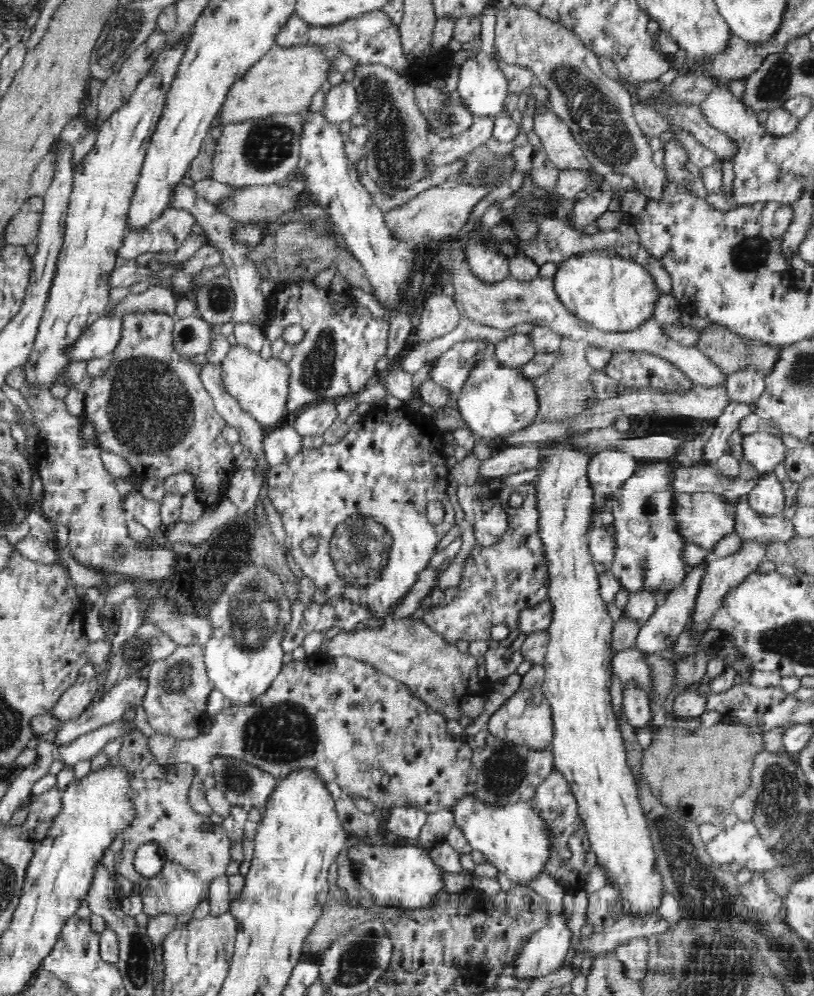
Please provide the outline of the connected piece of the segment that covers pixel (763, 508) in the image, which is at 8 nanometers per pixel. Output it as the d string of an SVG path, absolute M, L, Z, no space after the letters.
M774 471L764 474L759 486L747 494L747 501L750 508L755 510L759 516L776 516L784 510L783 484L779 482Z

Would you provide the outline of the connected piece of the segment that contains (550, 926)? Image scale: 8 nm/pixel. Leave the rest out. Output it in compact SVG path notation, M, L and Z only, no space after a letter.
M568 915L549 916L546 926L538 930L522 946L522 955L514 966L516 980L537 979L555 973L564 965L566 954L572 947L574 932L568 925Z

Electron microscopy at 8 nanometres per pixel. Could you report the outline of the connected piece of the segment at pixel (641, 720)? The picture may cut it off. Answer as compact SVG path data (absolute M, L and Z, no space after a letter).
M632 685L624 689L623 706L626 723L632 725L632 728L642 730L642 728L652 726L654 711L646 699L646 695L640 689L636 689Z

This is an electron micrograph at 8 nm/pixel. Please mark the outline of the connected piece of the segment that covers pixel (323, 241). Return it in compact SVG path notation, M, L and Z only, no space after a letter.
M287 223L274 234L266 236L262 243L252 248L250 252L249 256L257 267L265 264L269 272L268 281L274 285L284 282L312 282L320 272L337 264L336 273L338 272L352 287L361 288L368 294L372 294L361 263L348 250L342 250L332 240L320 237L314 231L304 228L304 224Z

